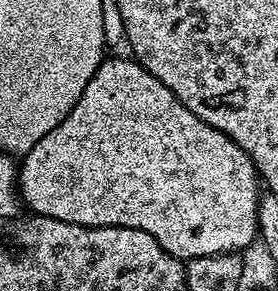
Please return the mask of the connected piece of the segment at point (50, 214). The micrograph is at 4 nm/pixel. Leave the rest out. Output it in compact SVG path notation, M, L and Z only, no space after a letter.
M129 56L126 58L106 57L105 61L101 63L101 67L95 72L95 76L91 76L87 88L83 88L83 96L75 104L75 108L71 108L68 116L58 126L51 128L51 132L47 132L47 136L43 136L43 140L39 140L39 144L35 144L35 148L31 148L20 159L17 176L19 197L26 207L30 206L33 209L30 211L34 215L63 220L67 224L79 224L80 226L122 226L142 230L155 236L155 240L165 251L182 260L212 254L241 252L244 251L244 246L255 242L259 234L257 229L257 199L259 197L257 182L259 186L259 175L255 164L247 156L247 152L243 152L243 148L239 148L239 144L235 144L235 140L231 140L223 132L219 132L219 128L211 128L211 124L199 120L199 116L195 116L195 112L191 112L191 108L184 106L175 96L175 92L171 92L171 88L167 88L167 84L163 84L155 76L151 76L149 70Z

